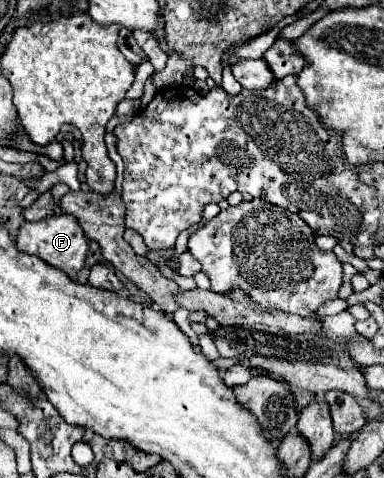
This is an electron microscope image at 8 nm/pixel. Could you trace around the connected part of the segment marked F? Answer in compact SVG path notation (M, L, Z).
M49 215L45 219L37 221L37 223L25 221L21 225L19 235L17 235L17 249L41 257L49 265L65 271L67 277L75 281L79 269L85 265L87 251L89 251L89 241L87 241L81 225L77 223L75 215Z

